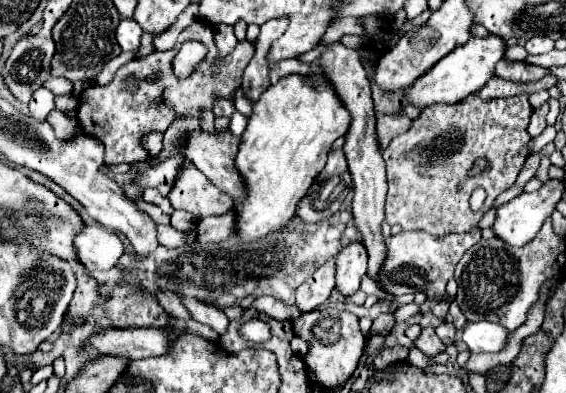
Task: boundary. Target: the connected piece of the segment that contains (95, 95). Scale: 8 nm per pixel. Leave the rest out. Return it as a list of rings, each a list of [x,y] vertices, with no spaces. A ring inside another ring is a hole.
[[[194,20],[188,28],[184,28],[180,32],[180,40],[178,46],[168,50],[168,52],[152,52],[148,56],[136,58],[128,64],[124,64],[114,80],[106,86],[90,86],[82,92],[80,96],[80,106],[78,106],[78,122],[82,120],[90,120],[92,124],[88,124],[88,134],[96,136],[102,144],[104,144],[104,160],[106,164],[134,164],[144,160],[144,156],[148,156],[148,150],[142,144],[142,138],[150,132],[166,132],[166,128],[182,116],[190,116],[200,120],[202,112],[212,110],[214,102],[218,98],[226,98],[226,100],[234,100],[236,90],[242,84],[242,72],[246,68],[246,64],[254,58],[254,44],[250,42],[238,42],[236,48],[224,56],[224,58],[216,58],[218,56],[218,48],[214,44],[214,26],[204,22],[204,20]],[[186,40],[200,40],[202,44],[208,46],[208,58],[196,68],[196,72],[186,78],[180,80],[174,76],[172,72],[172,60],[178,54],[178,48],[182,42]],[[128,74],[136,74],[140,78],[140,86],[136,92],[130,92],[128,88],[124,88],[124,80],[122,76]],[[148,76],[156,76],[152,82],[146,82]]]

